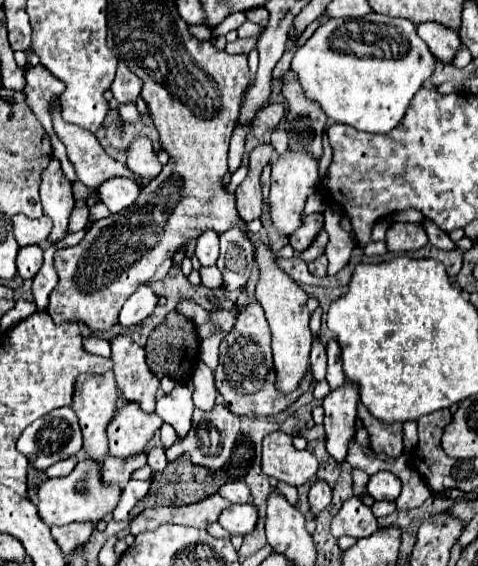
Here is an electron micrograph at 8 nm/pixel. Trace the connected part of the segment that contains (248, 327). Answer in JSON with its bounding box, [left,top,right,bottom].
[215,301,313,417]

